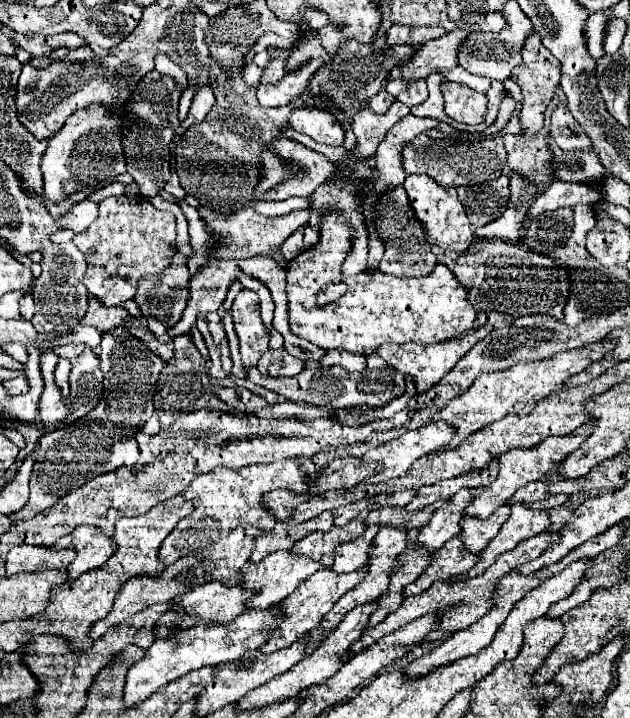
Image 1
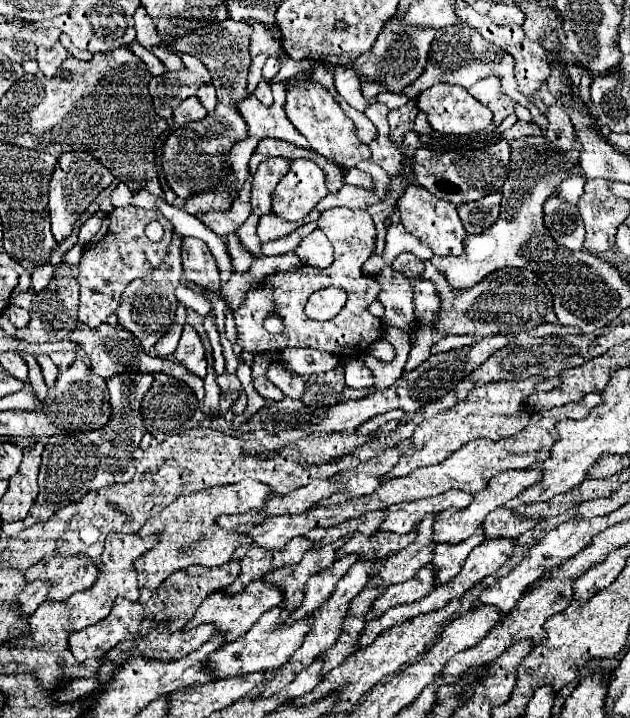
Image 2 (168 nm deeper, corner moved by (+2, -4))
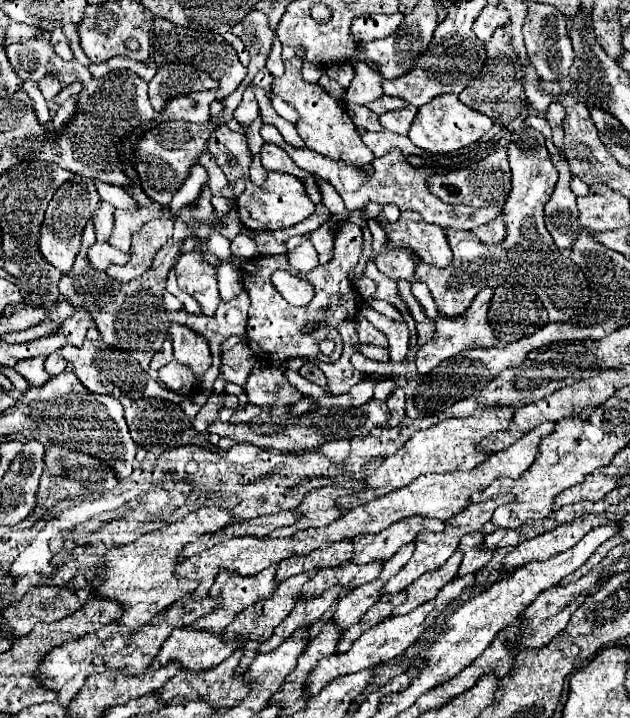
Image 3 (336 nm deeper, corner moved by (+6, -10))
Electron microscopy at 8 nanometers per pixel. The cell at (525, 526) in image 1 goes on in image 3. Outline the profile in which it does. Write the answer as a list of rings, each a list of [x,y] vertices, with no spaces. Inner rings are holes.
[[[467,574],[463,578],[455,578],[451,580],[443,590],[439,590],[439,596],[435,596],[435,600],[427,602],[427,604],[421,604],[419,608],[415,608],[413,612],[405,614],[405,616],[389,616],[385,618],[381,624],[369,628],[367,632],[363,632],[355,642],[353,646],[349,648],[349,652],[345,654],[333,654],[329,658],[323,658],[319,660],[319,664],[315,666],[315,672],[311,672],[311,680],[307,684],[307,698],[309,696],[315,696],[319,694],[331,680],[339,678],[339,676],[345,676],[345,674],[355,674],[355,672],[361,672],[361,670],[367,670],[367,668],[373,668],[377,664],[383,664],[383,662],[389,662],[391,658],[399,656],[405,652],[405,648],[409,648],[419,636],[421,632],[425,632],[429,628],[429,624],[433,624],[433,620],[447,610],[447,606],[463,592],[463,588],[471,586],[475,582],[475,574]]]

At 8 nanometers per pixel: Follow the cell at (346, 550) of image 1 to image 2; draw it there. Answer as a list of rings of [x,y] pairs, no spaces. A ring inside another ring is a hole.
[[[351,554],[351,558],[339,558],[333,562],[333,566],[329,566],[327,570],[321,570],[319,574],[315,574],[307,586],[305,586],[305,598],[301,602],[301,606],[295,610],[291,620],[297,618],[305,618],[311,612],[315,612],[323,602],[327,602],[327,598],[335,592],[335,586],[339,582],[339,578],[343,578],[343,574],[349,570],[349,566],[355,562],[355,554]]]

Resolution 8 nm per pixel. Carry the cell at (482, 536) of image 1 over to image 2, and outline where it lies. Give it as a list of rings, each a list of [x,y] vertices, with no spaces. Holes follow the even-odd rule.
[[[483,528],[475,530],[473,536],[469,536],[463,542],[457,542],[455,546],[437,544],[435,546],[435,556],[433,556],[433,564],[437,566],[437,584],[445,584],[451,578],[455,578],[455,574],[459,574],[459,570],[463,568],[463,562],[467,560],[467,554],[475,546],[479,546],[481,542],[485,542]]]

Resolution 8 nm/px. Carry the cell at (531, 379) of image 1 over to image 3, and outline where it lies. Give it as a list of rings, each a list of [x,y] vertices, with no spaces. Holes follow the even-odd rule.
[[[499,406],[499,408],[487,408],[481,412],[475,412],[469,418],[451,418],[451,420],[443,420],[427,430],[419,430],[415,432],[401,450],[397,450],[397,454],[389,456],[383,460],[383,464],[371,474],[367,476],[363,482],[367,484],[367,490],[359,490],[355,494],[349,496],[339,496],[335,500],[335,506],[341,510],[341,514],[347,514],[349,510],[353,510],[355,506],[361,506],[369,500],[375,500],[379,496],[385,496],[393,490],[399,490],[407,484],[411,484],[415,478],[427,474],[427,472],[435,472],[435,474],[447,474],[447,472],[457,472],[457,470],[471,470],[475,468],[479,462],[483,462],[485,454],[477,452],[477,444],[489,436],[491,432],[505,432],[509,428],[509,418],[511,418],[511,408],[507,406]]]

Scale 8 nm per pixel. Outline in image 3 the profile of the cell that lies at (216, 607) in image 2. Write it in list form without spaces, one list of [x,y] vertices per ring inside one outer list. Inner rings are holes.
[[[175,628],[171,636],[163,642],[151,668],[161,668],[171,662],[179,662],[183,670],[205,672],[221,664],[227,656],[231,656],[241,642],[243,638],[223,644],[223,638],[219,634]]]

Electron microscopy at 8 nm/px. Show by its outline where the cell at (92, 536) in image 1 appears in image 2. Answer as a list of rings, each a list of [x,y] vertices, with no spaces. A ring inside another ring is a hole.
[[[85,554],[53,556],[51,560],[39,560],[25,572],[27,580],[47,580],[51,590],[47,600],[67,600],[71,594],[87,590],[99,576],[99,568]]]

